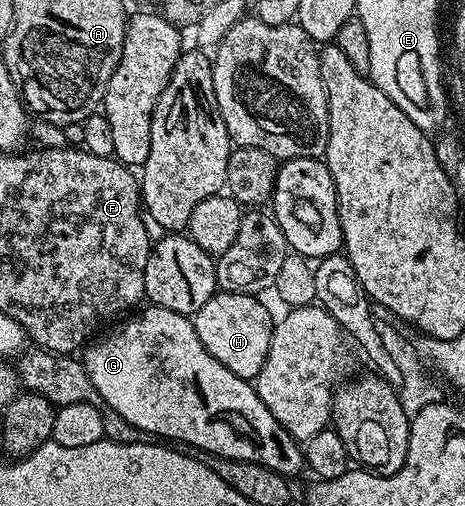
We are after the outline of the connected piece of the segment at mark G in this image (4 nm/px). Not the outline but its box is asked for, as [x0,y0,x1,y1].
[83,306,306,478]

